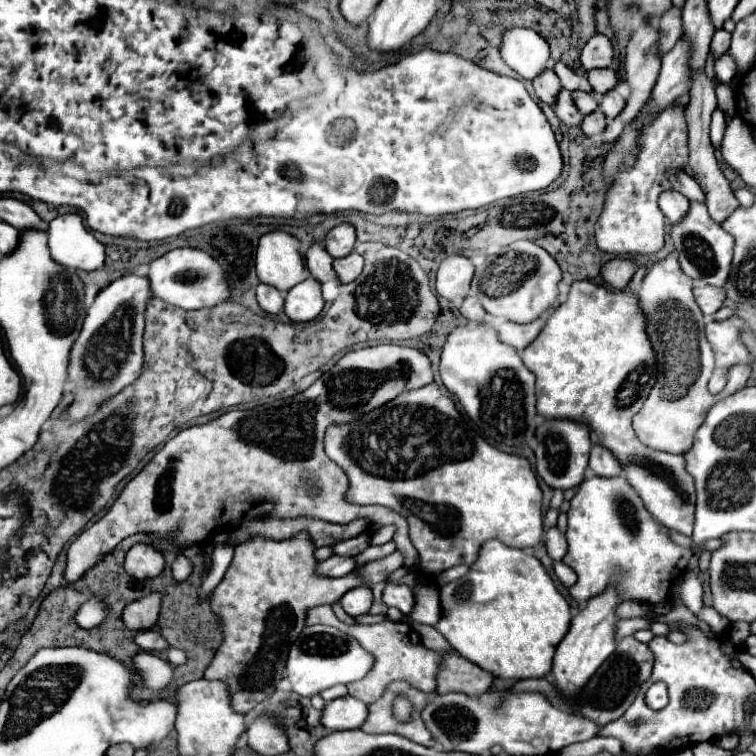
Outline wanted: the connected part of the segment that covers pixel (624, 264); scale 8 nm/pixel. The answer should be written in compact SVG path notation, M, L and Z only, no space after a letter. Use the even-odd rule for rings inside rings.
M613 259L613 261L607 261L603 267L601 267L601 277L605 283L609 283L613 289L621 291L627 287L629 279L633 277L635 273L635 263L629 261L629 259Z

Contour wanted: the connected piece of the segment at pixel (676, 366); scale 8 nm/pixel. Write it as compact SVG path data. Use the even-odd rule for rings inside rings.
M671 253L667 259L651 265L637 293L639 307L647 319L647 335L657 351L659 373L657 383L653 385L641 411L633 417L633 429L647 447L681 455L693 445L693 435L701 427L709 407L725 395L743 389L751 373L751 365L731 367L727 387L717 395L709 393L707 383L713 371L713 351L705 339L701 321L695 319L695 313L701 315L701 311L691 295L691 289L693 281L681 271L677 253Z

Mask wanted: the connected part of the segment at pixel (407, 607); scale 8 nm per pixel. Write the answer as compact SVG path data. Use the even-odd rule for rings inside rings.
M389 583L383 589L383 603L387 607L397 607L399 611L403 611L407 615L413 607L413 593L405 585L391 585Z

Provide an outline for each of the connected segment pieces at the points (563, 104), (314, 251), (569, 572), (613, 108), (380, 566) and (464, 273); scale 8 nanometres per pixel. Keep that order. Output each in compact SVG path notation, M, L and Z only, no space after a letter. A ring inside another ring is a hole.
M561 89L561 91L557 93L557 105L553 105L553 111L555 111L555 115L557 115L565 125L569 125L569 127L571 127L571 125L581 125L583 115L577 111L577 107L575 107L575 103L573 103L569 91Z
M313 243L313 245L307 249L305 261L307 261L307 267L309 267L309 271L311 271L311 277L317 279L319 283L337 279L333 267L331 267L333 257L327 255L327 251L323 249L321 243Z
M555 563L555 575L559 577L559 581L561 581L565 587L569 587L569 585L573 585L573 583L577 581L575 571L573 571L571 567L567 567L565 563Z
M619 81L613 91L607 91L599 97L599 109L605 113L605 117L613 119L621 113L625 107L625 99L628 99L629 87L625 81Z
M399 551L387 555L385 559L379 559L379 561L371 561L367 563L363 569L357 571L357 575L367 581L367 583L381 583L385 581L395 569L399 569L403 565L403 557Z
M463 255L447 257L437 271L435 289L451 303L461 303L469 295L469 283L473 277L473 265Z

